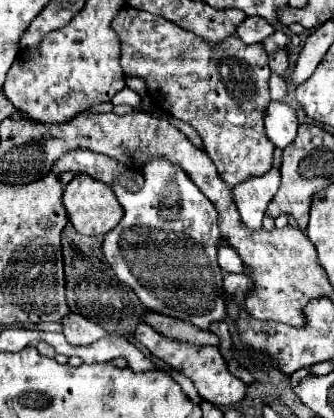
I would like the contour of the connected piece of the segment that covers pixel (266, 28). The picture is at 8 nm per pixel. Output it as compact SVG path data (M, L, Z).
M249 16L245 18L239 26L237 26L237 36L245 42L245 44L257 44L257 42L263 42L267 36L271 36L275 32L275 28L259 18L259 16Z

